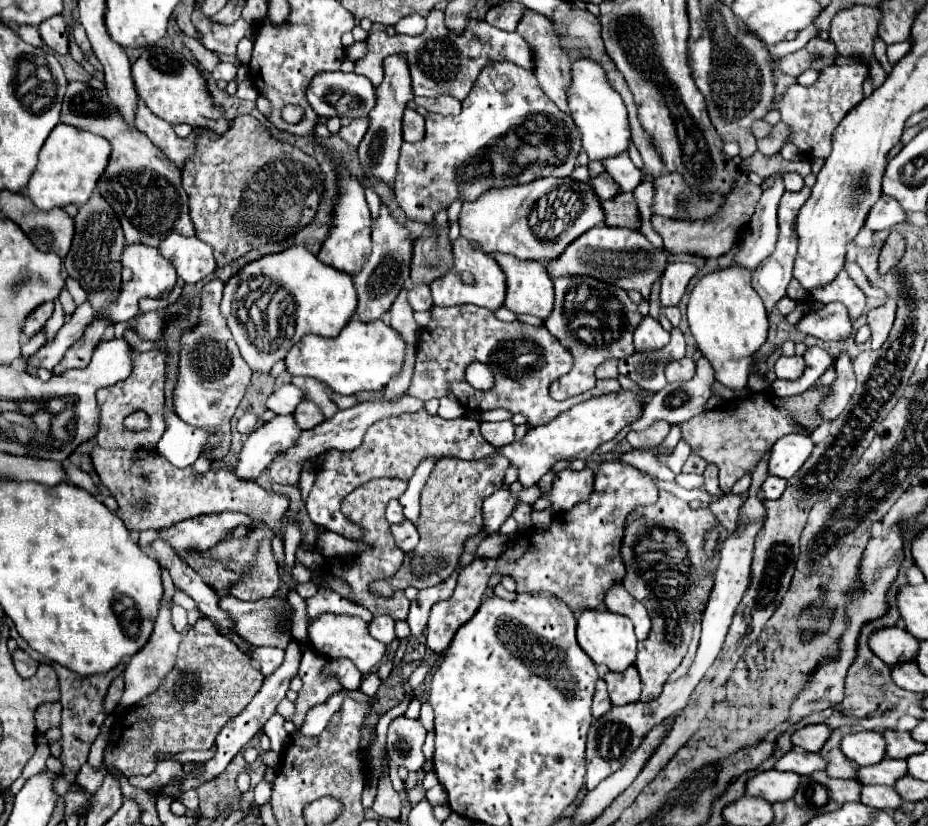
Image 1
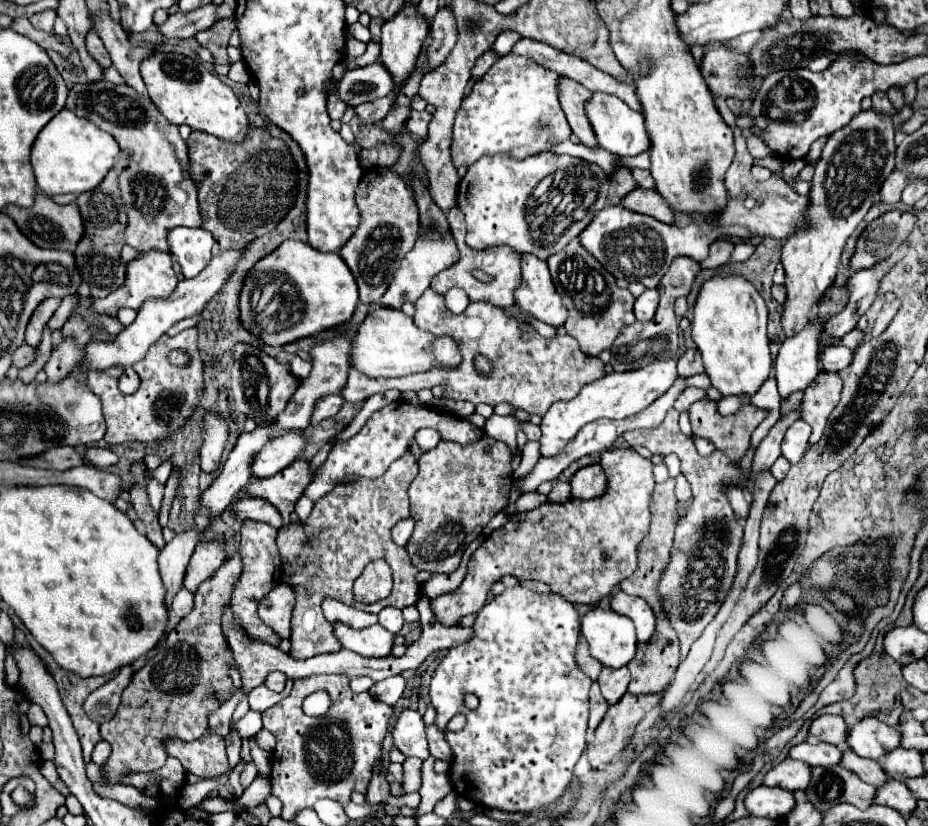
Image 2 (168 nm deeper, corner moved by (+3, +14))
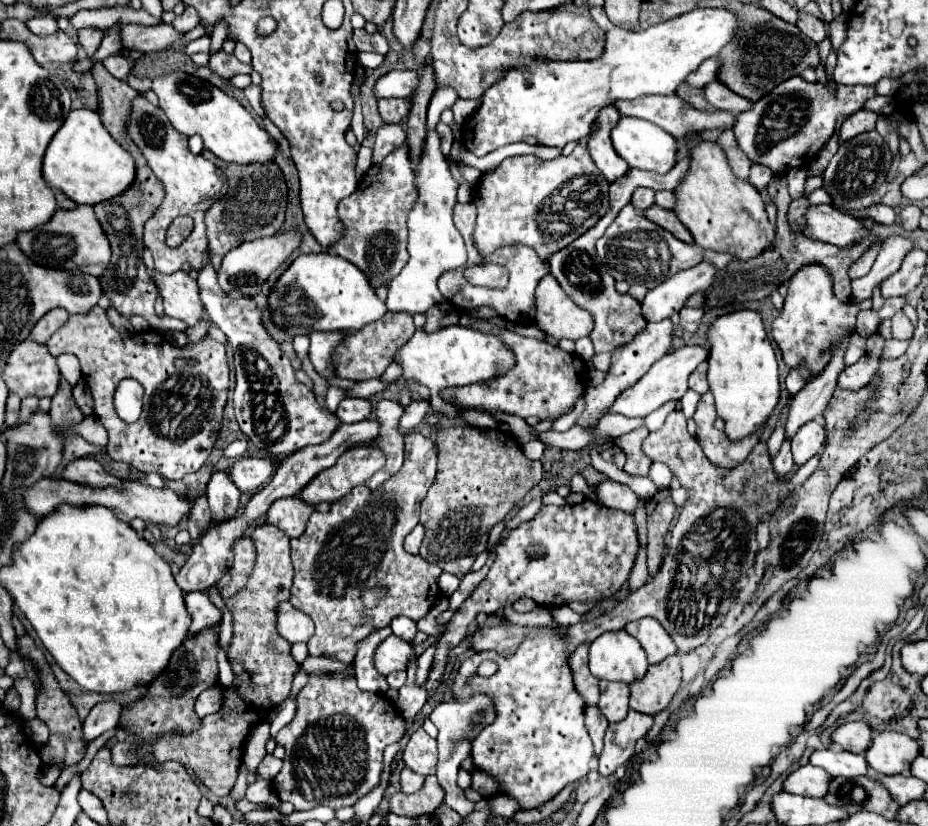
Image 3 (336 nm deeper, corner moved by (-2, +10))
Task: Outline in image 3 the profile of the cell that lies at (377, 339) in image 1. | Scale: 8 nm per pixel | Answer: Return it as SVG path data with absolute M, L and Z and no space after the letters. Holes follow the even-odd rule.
M462 326L440 328L432 334L416 330L410 342L396 352L396 360L404 368L404 378L424 384L426 388L430 388L432 396L438 396L438 392L444 388L488 382L500 374L506 374L516 364L512 350L500 336L482 334L480 330Z

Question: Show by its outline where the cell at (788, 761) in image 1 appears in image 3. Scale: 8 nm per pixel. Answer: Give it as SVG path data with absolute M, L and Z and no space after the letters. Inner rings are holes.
M832 748L816 750L810 756L810 764L820 766L828 774L842 776L842 778L856 778L856 776L864 776L868 772L868 762L862 754L852 754L846 750L836 752Z

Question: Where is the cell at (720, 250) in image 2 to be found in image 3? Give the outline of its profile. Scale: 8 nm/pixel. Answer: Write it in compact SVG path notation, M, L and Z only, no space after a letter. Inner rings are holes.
M700 262L694 268L676 272L672 278L662 282L646 292L642 300L642 314L648 322L660 322L680 312L690 296L696 292L704 292L716 274L716 268L708 262Z

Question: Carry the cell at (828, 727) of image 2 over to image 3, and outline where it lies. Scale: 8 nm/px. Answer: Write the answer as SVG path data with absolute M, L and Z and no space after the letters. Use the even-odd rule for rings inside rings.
M846 722L832 734L832 740L836 744L842 744L848 752L866 752L872 744L872 728L866 722Z

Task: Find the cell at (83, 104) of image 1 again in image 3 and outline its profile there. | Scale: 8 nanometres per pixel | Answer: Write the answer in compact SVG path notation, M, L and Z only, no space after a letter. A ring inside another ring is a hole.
M138 96L134 106L132 106L132 120L128 126L130 138L134 138L136 146L142 150L142 154L148 160L148 166L160 178L166 190L166 198L160 206L160 210L150 218L144 226L144 244L152 250L154 256L154 270L160 274L172 274L182 270L182 264L188 262L192 270L202 270L204 264L208 262L208 242L206 242L206 228L204 228L204 214L206 210L224 196L226 190L226 176L220 168L216 168L212 162L202 158L202 154L192 154L188 150L188 138L180 132L174 130L174 126L168 122L166 114L152 106L144 96ZM176 216L192 216L194 218L194 230L188 236L188 240L178 246L178 248L168 248L164 238L166 238L166 228L172 224Z

